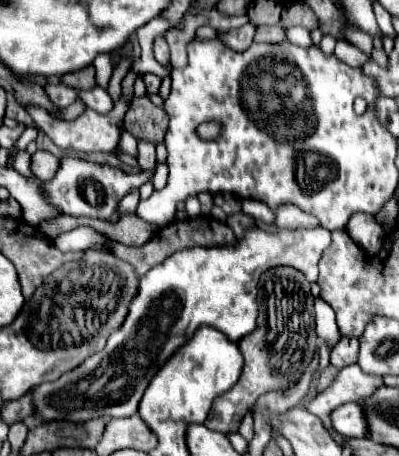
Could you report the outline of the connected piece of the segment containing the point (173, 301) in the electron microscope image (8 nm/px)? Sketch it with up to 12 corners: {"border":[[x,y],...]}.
{"border":[[248,229],[140,279],[100,353],[32,389],[48,421],[134,415],[200,325],[240,341],[260,275],[314,283],[330,231]]}

